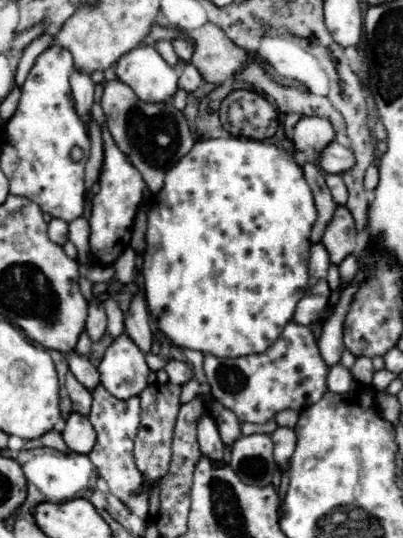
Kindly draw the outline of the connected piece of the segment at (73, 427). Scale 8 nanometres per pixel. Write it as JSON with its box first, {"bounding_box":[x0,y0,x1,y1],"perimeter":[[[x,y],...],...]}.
{"bounding_box":[62,413,96,455],"perimeter":[[[72,413],[68,417],[62,437],[70,451],[84,453],[84,455],[90,453],[96,443],[96,431],[92,429],[92,423],[88,421],[88,417],[78,415],[78,413]]]}

